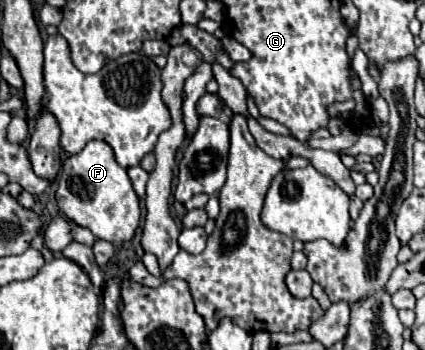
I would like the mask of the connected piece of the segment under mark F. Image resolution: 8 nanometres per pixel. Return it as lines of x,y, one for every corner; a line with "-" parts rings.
89,141
81,153
71,155
63,163
55,197
57,197
59,209
65,213
65,217
69,217
71,221
75,221
81,227
87,227
97,239
109,241
111,245
123,245
123,243
131,241
135,235
135,229
139,227
139,221
141,221
141,203
131,185
131,179
129,179
127,171
115,161
113,149
105,141

